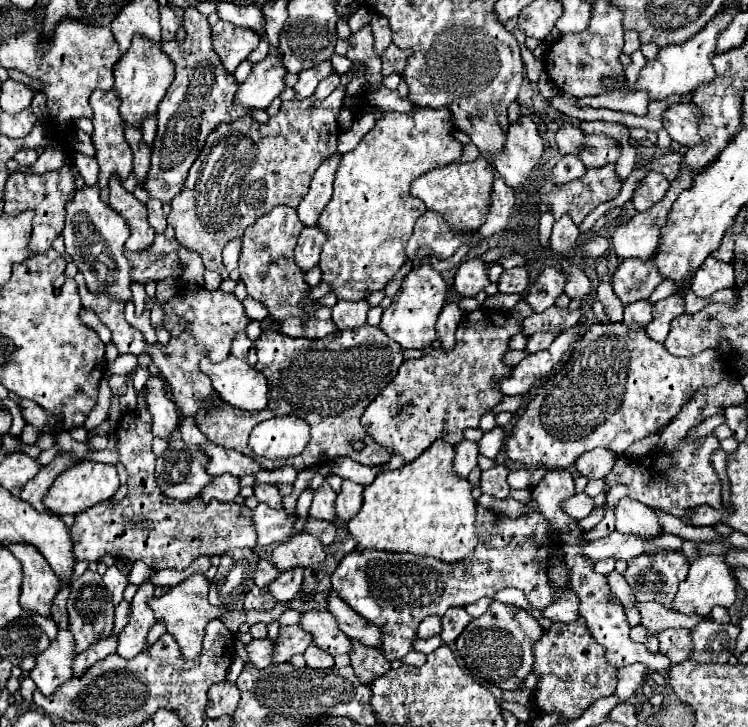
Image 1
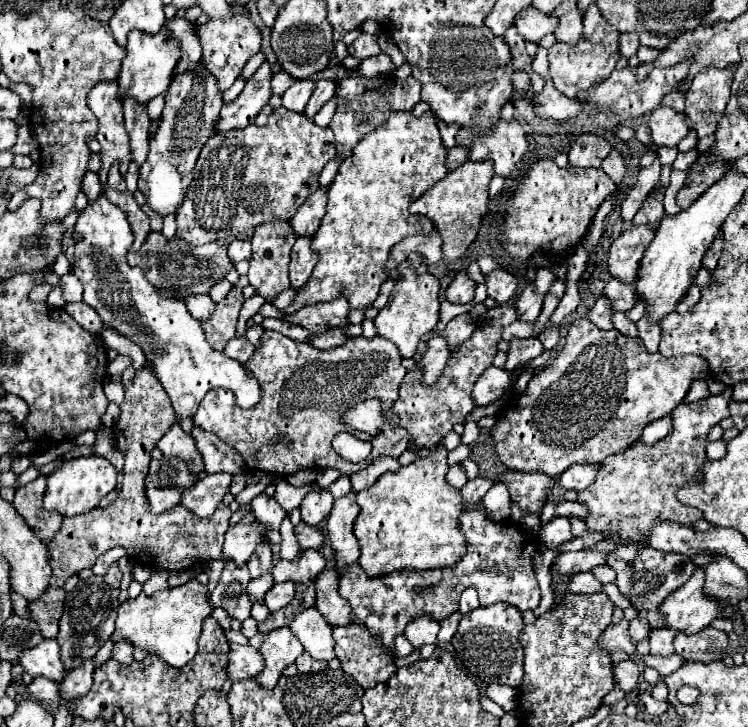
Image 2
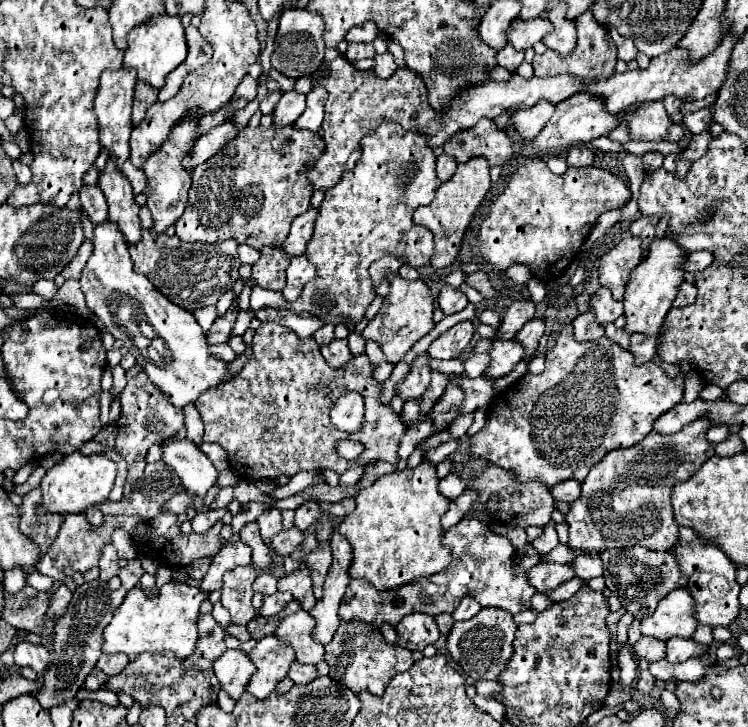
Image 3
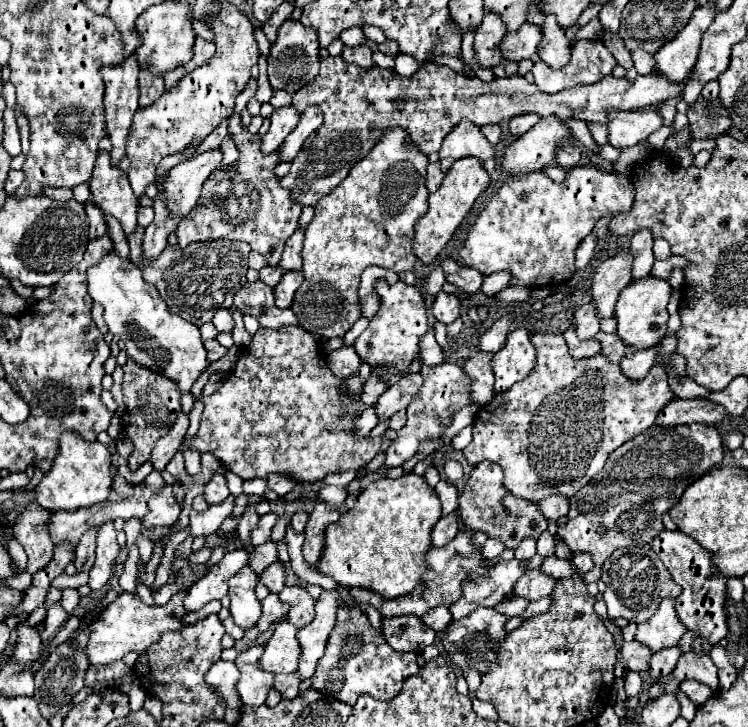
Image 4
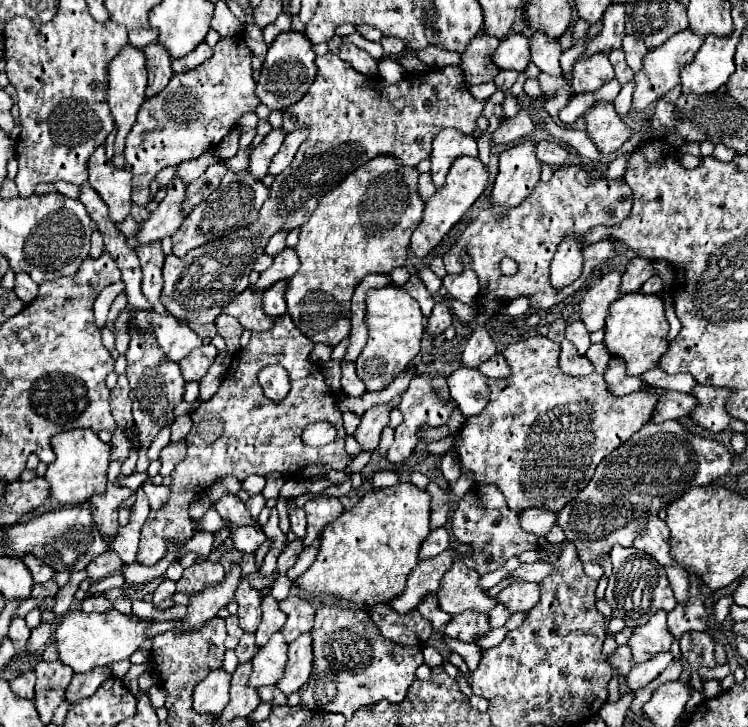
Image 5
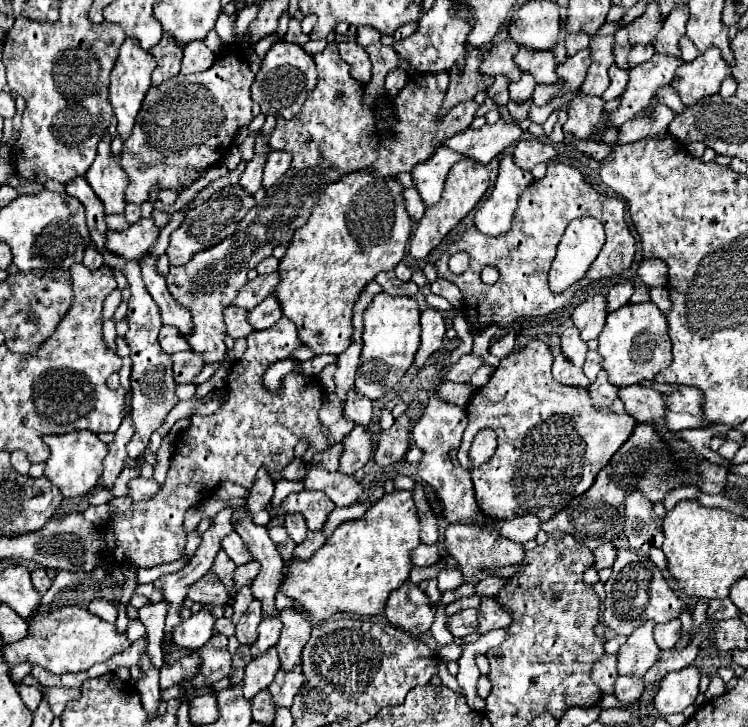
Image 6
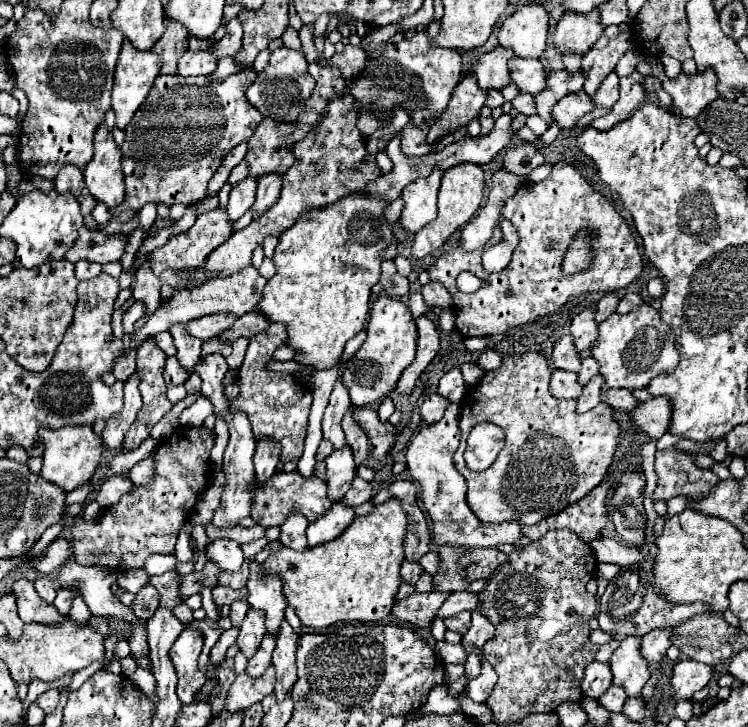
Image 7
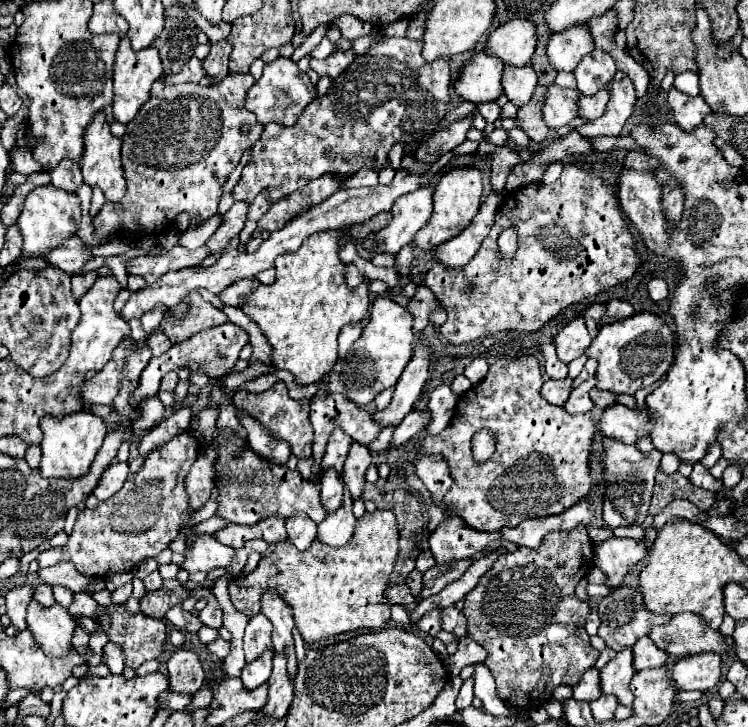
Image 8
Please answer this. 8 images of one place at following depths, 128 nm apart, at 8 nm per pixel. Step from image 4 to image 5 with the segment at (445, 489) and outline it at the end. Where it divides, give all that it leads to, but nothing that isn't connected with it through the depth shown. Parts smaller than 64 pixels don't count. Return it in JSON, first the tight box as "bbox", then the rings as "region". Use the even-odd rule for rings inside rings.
{"bbox":[426,482,448,530],"region":[[[434,482],[426,486],[426,492],[432,496],[430,500],[430,530],[436,530],[448,520],[448,494]]]}

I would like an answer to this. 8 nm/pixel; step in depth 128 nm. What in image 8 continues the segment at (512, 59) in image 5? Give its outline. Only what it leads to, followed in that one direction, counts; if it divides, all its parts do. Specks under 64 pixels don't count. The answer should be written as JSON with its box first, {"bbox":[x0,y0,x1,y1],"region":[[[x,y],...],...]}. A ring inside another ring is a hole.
{"bbox":[454,52,502,104],"region":[[[484,52],[474,54],[454,82],[456,94],[462,100],[474,104],[494,102],[502,94],[502,68],[502,60],[496,60],[494,56],[488,56]]]}

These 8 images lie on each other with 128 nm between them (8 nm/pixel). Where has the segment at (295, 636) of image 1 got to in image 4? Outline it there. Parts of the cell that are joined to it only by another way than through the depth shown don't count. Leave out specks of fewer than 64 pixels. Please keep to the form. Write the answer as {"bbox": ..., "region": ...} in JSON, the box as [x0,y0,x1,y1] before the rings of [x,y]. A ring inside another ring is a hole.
{"bbox":[234,646,274,706],"region":[[[254,646],[238,654],[234,664],[240,670],[240,680],[236,682],[238,698],[244,706],[262,706],[270,688],[274,676],[268,672],[260,672],[258,658],[260,652],[264,652],[264,646]]]}

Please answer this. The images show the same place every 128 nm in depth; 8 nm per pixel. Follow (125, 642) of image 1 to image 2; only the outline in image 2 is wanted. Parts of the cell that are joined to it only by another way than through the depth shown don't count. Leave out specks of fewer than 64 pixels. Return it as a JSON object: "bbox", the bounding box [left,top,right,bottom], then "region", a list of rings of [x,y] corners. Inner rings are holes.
{"bbox":[112,570,170,664],"region":[[[154,570],[150,580],[144,584],[144,592],[147,596],[151,596],[158,590],[166,590],[168,588],[168,576],[170,572],[168,570]],[[114,644],[114,650],[112,650],[112,658],[116,658],[120,664],[132,664],[132,644]]]}

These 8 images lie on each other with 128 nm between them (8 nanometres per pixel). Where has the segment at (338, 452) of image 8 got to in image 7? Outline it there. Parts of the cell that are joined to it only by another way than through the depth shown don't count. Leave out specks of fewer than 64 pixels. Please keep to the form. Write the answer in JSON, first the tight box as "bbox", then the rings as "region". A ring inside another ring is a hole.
{"bbox":[322,380,350,450],"region":[[[340,380],[336,382],[336,388],[332,390],[330,396],[330,404],[324,412],[324,420],[322,420],[322,430],[324,430],[324,440],[332,442],[334,450],[344,448],[346,440],[344,440],[344,432],[342,432],[342,418],[346,414],[346,410],[350,408],[350,396],[348,390],[340,384]]]}

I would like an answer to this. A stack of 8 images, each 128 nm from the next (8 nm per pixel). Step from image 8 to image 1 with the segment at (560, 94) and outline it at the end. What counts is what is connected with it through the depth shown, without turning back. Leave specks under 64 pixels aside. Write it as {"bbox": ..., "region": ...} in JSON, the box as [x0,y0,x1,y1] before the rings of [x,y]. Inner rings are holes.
{"bbox":[662,102,700,146],"region":[[[690,102],[672,104],[662,114],[662,126],[668,130],[670,138],[680,142],[682,146],[696,146],[700,142],[698,136],[698,108]]]}

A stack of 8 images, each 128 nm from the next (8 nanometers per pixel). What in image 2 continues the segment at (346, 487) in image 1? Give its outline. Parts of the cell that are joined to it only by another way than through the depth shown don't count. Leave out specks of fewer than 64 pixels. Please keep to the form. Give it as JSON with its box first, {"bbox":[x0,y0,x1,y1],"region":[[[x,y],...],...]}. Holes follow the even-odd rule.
{"bbox":[326,492,360,574],"region":[[[348,492],[344,498],[334,502],[334,508],[326,522],[330,546],[336,554],[336,568],[340,574],[356,564],[360,556],[360,548],[356,544],[356,538],[352,536],[352,524],[358,516],[358,510],[360,508],[356,502],[356,494]]]}

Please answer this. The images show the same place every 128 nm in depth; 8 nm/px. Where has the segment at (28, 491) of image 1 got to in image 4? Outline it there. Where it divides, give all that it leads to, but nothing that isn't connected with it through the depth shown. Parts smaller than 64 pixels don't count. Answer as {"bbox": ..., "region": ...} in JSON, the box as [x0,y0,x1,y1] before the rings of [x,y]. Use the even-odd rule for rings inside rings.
{"bbox":[14,502,54,574],"region":[[[32,502],[14,526],[14,538],[24,546],[28,554],[26,572],[30,574],[36,574],[40,568],[46,568],[52,560],[54,548],[50,536],[44,532],[44,516],[50,516],[50,512],[44,512],[36,502]]]}

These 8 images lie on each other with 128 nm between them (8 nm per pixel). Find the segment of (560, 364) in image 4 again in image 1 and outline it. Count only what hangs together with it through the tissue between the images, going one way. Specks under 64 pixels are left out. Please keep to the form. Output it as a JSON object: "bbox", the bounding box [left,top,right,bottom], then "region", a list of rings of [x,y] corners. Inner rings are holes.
{"bbox":[506,324,724,470],"region":[[[590,324],[574,342],[572,354],[562,370],[536,388],[532,400],[518,416],[518,422],[506,440],[506,456],[512,462],[530,468],[546,466],[554,470],[572,466],[580,454],[598,446],[614,454],[622,454],[632,442],[664,428],[698,388],[714,386],[722,378],[724,366],[712,350],[704,350],[688,358],[676,358],[666,352],[660,342],[648,340],[644,328],[630,330],[624,328],[624,324]]]}

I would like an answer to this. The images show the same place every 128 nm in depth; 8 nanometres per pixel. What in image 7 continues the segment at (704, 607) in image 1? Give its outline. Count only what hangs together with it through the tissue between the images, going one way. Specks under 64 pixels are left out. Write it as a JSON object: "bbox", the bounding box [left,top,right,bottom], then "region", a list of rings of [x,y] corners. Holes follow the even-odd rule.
{"bbox":[610,636,648,698],"region":[[[630,636],[620,644],[620,648],[610,658],[610,670],[612,670],[612,684],[622,686],[628,698],[638,696],[648,682],[648,664],[644,664],[644,658],[638,652],[640,638]]]}

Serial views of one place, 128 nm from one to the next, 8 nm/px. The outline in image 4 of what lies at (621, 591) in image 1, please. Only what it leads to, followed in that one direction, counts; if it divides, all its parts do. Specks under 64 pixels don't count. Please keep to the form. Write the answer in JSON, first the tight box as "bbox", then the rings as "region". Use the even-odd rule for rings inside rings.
{"bbox":[540,554,576,580],"region":[[[552,554],[552,556],[546,556],[546,558],[542,560],[540,572],[546,574],[546,576],[552,576],[552,578],[556,578],[556,580],[560,580],[560,578],[572,576],[572,574],[576,572],[576,566],[574,566],[570,560],[560,560],[560,558],[556,558],[556,556]]]}

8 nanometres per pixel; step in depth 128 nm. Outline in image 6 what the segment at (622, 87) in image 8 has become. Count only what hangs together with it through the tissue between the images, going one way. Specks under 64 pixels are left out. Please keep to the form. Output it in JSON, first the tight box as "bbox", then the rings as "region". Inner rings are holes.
{"bbox":[608,54,682,126],"region":[[[654,54],[648,62],[638,64],[630,70],[630,80],[626,90],[622,92],[622,102],[616,108],[616,112],[608,114],[610,126],[622,126],[626,120],[636,118],[638,112],[644,112],[650,106],[652,96],[658,88],[672,82],[672,76],[676,74],[676,68],[682,64],[682,60],[670,58],[666,54]]]}

